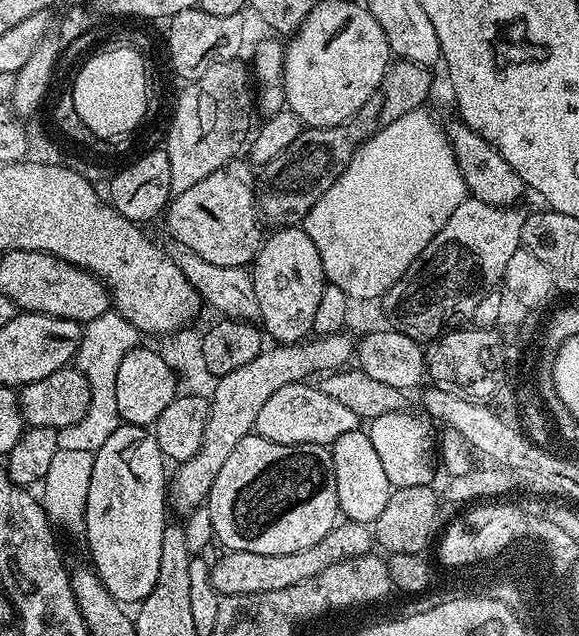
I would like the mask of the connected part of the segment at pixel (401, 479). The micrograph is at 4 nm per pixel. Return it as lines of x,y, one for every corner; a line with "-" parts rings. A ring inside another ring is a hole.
406,411
381,414
381,418
370,421
366,429
367,437
373,442
373,448
381,457
381,466
389,477
392,489
436,483
437,436
435,440
435,432
431,429
432,421
422,415
419,415
420,417
407,415

